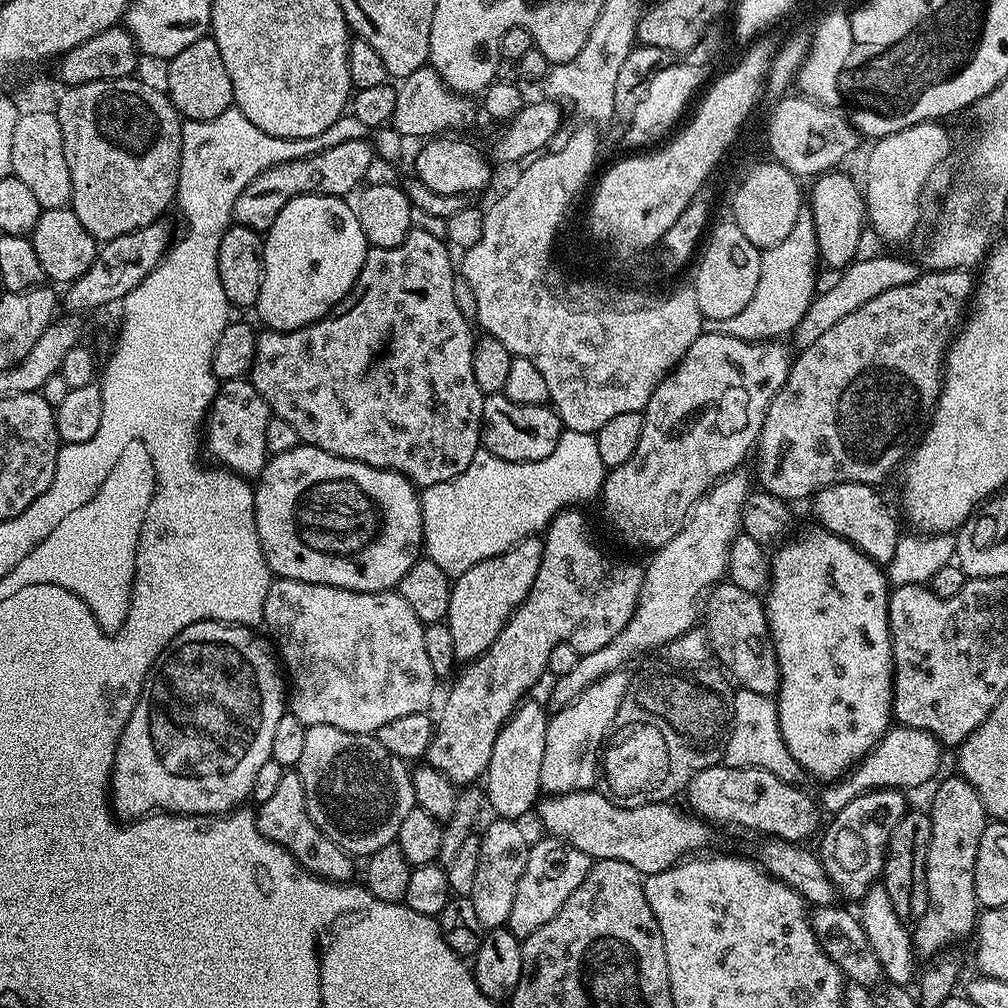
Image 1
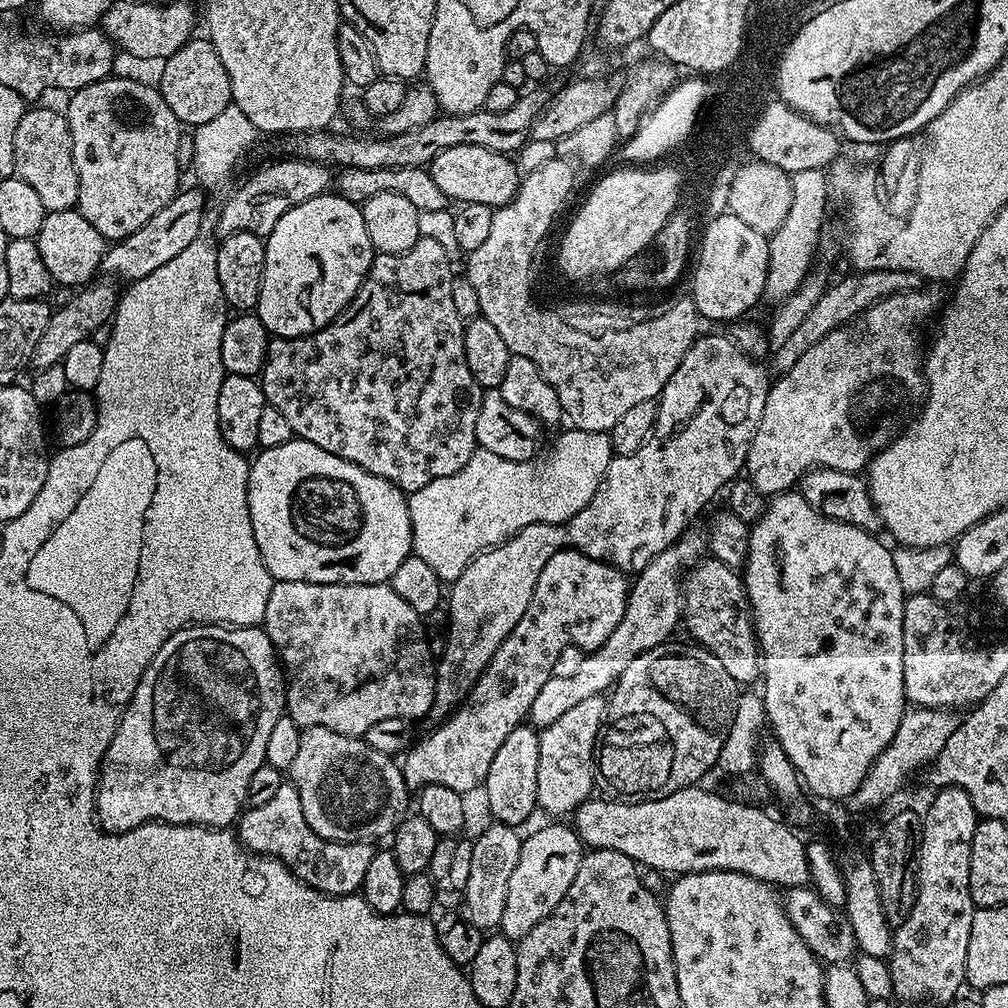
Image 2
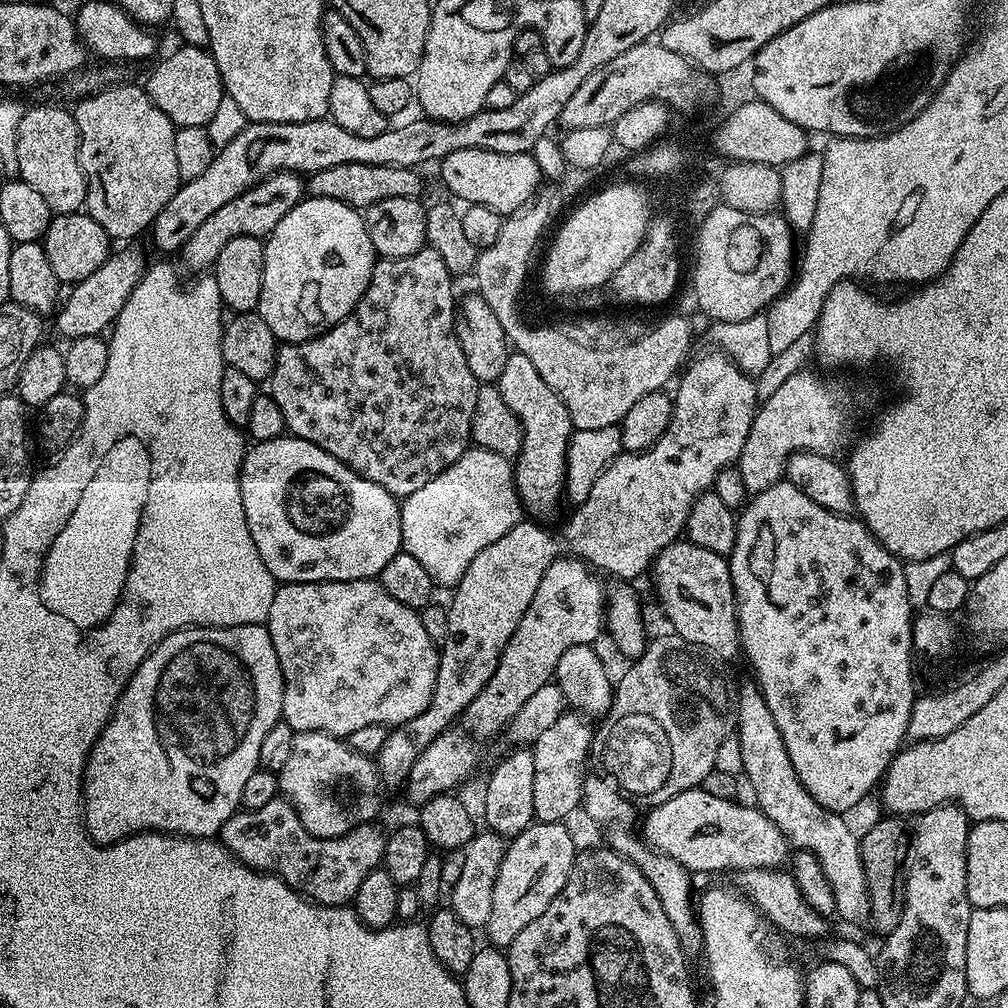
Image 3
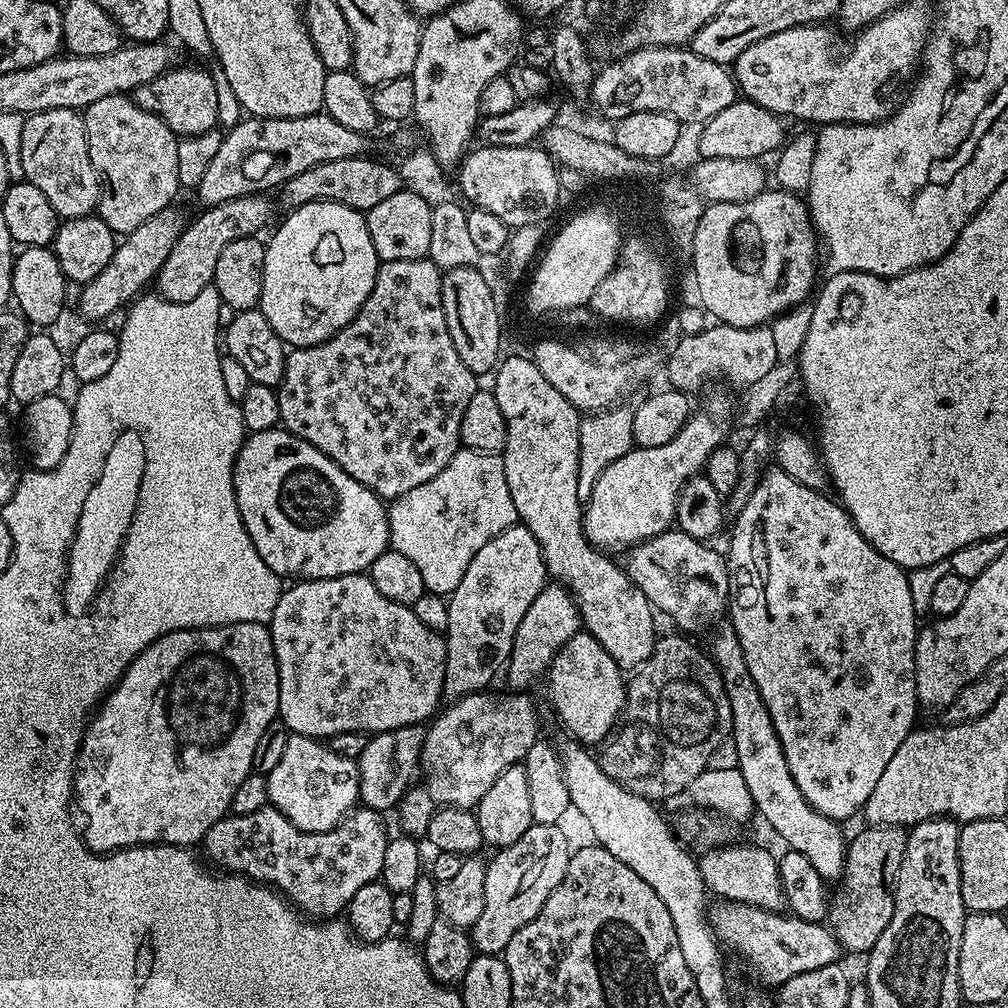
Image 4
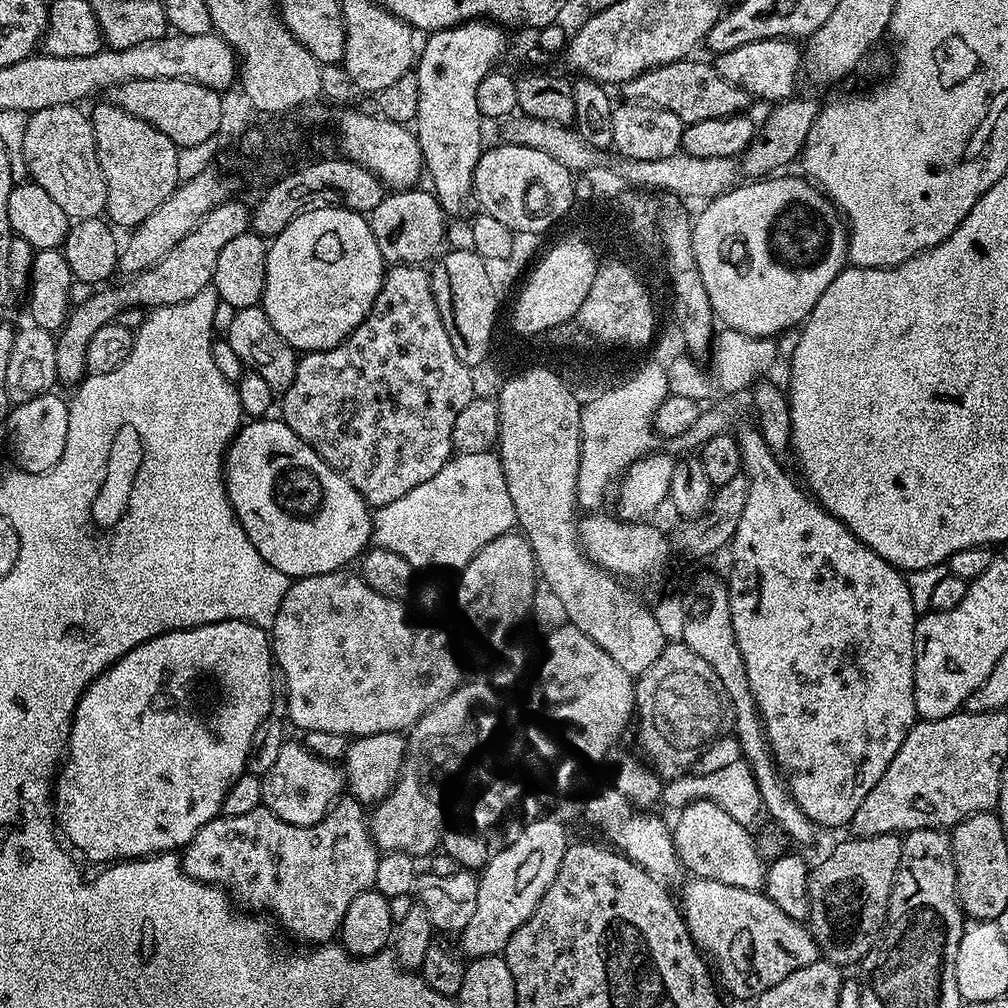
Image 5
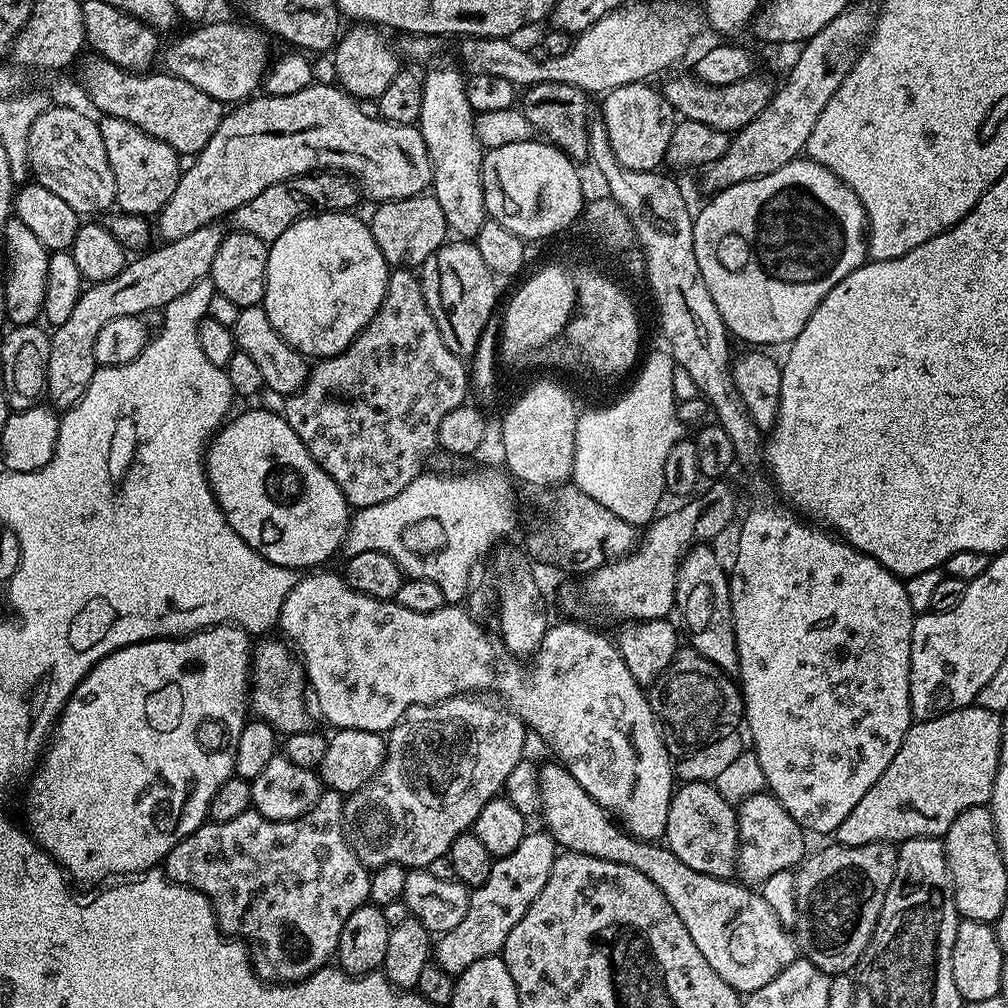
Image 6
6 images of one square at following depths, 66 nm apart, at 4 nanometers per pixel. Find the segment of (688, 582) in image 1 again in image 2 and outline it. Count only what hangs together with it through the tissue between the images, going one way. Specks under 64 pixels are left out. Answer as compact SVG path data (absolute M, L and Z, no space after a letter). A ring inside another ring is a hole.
M685 531L676 543L662 550L662 554L658 554L658 558L654 558L641 572L635 573L628 589L625 613L608 640L596 651L587 653L574 674L552 675L542 686L527 714L527 719L537 729L550 726L550 722L562 718L566 710L578 706L578 702L586 698L604 696L619 680L622 670L626 670L626 666L638 658L638 654L665 643L671 637L668 635L675 630L676 623L682 620L682 570L693 567L706 552L705 537L692 531Z

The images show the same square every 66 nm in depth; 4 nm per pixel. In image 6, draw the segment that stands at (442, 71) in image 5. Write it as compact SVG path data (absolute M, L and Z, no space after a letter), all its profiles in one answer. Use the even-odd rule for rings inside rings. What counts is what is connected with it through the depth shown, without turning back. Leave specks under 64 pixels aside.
M432 68L423 73L424 93L418 127L432 159L431 195L435 196L438 206L442 206L449 229L460 235L457 237L475 238L490 218L482 190L485 149L480 147L476 133L465 73L457 68Z

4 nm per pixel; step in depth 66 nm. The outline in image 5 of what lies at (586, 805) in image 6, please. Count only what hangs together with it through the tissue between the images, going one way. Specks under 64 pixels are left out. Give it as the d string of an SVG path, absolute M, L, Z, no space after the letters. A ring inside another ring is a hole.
M688 878L680 900L678 896L678 908L693 945L716 963L725 990L740 1000L755 1001L770 986L778 986L782 978L790 978L794 970L815 964L818 959L816 943L807 927L782 914L763 891Z

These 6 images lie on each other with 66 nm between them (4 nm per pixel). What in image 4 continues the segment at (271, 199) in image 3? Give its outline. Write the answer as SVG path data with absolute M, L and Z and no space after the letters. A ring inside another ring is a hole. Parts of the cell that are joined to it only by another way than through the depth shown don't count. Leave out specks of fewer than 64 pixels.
M267 195L243 196L230 202L214 204L203 209L204 213L196 221L185 227L184 233L172 247L172 252L160 268L158 277L159 295L170 302L190 302L190 298L198 298L202 290L212 284L214 266L218 266L218 258L222 249L230 246L238 238L246 238L263 233L268 219L272 216L272 204Z

